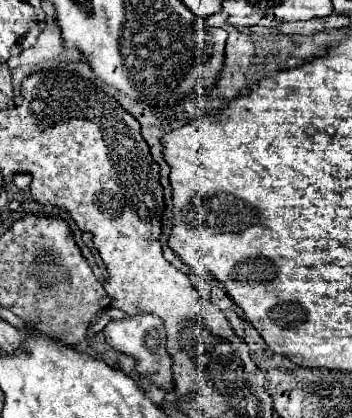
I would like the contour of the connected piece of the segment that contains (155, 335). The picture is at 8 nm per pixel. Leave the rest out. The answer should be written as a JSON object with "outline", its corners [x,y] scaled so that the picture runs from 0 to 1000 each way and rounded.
{"outline":[[[386,751],[375,761],[324,766],[295,789],[301,818],[330,833],[335,842],[352,842],[386,861],[386,890],[398,900],[415,900],[438,923],[455,933],[489,933],[494,928],[494,900],[489,900],[489,856],[472,837],[472,794],[460,780],[460,766],[438,751]]]}

